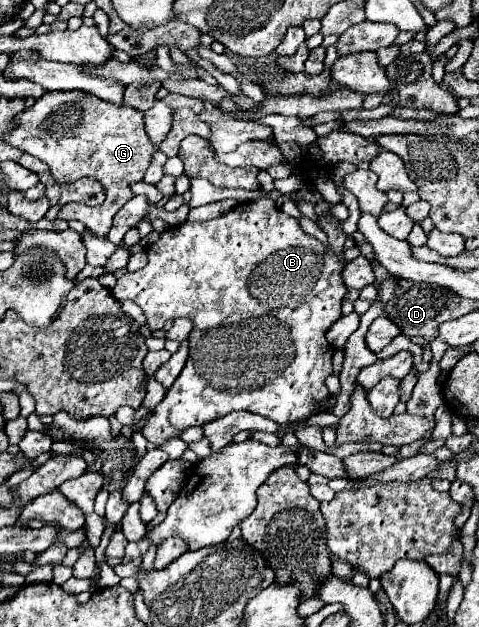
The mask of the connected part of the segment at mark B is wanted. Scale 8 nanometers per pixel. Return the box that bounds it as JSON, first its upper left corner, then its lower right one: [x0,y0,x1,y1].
[111,199,347,447]

